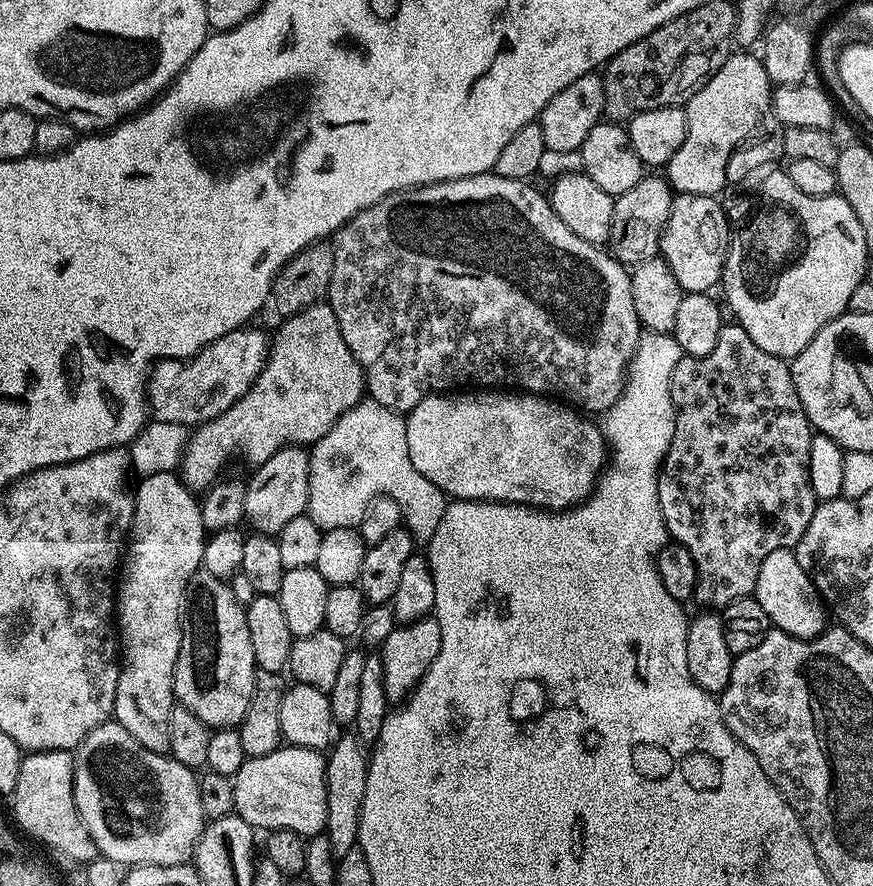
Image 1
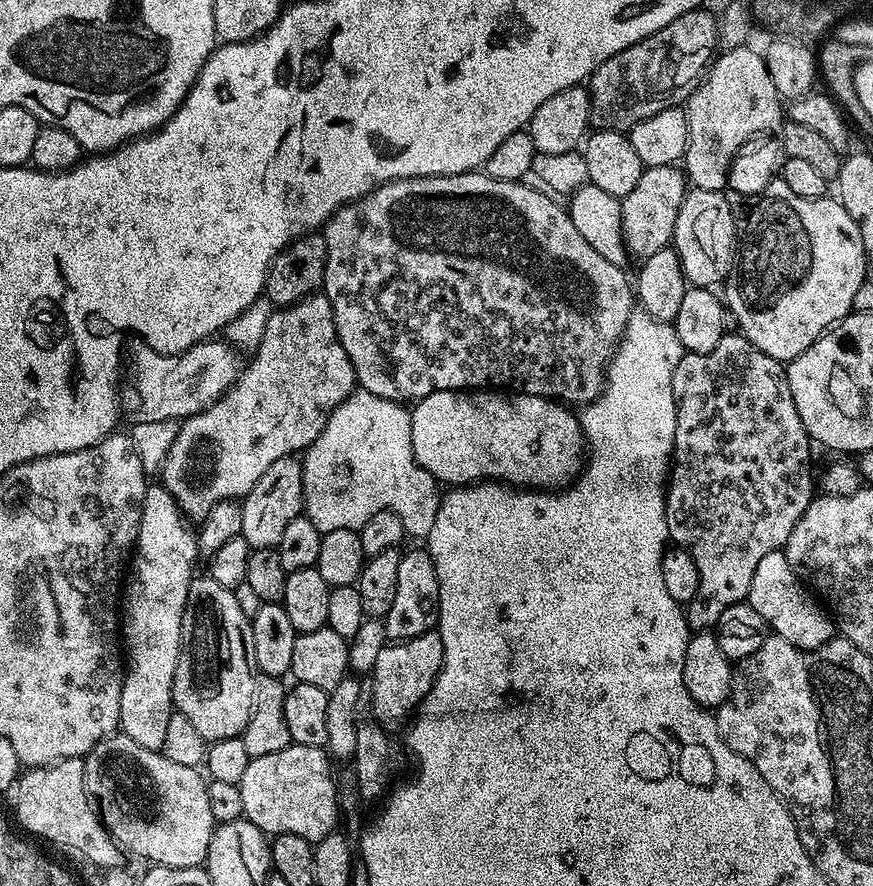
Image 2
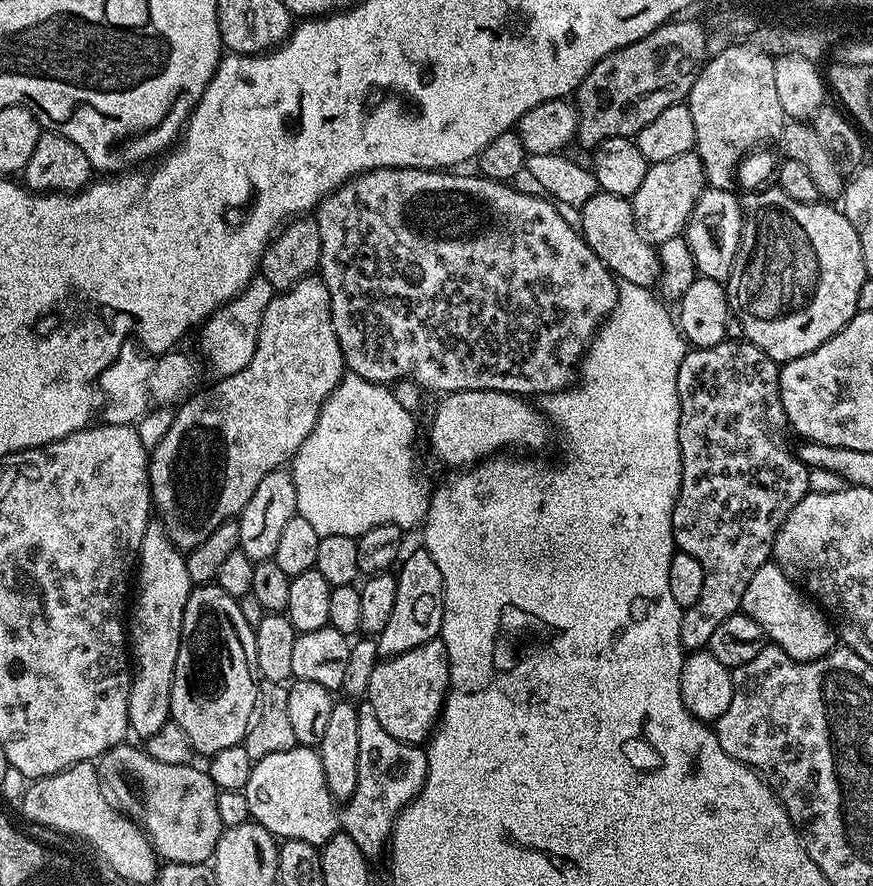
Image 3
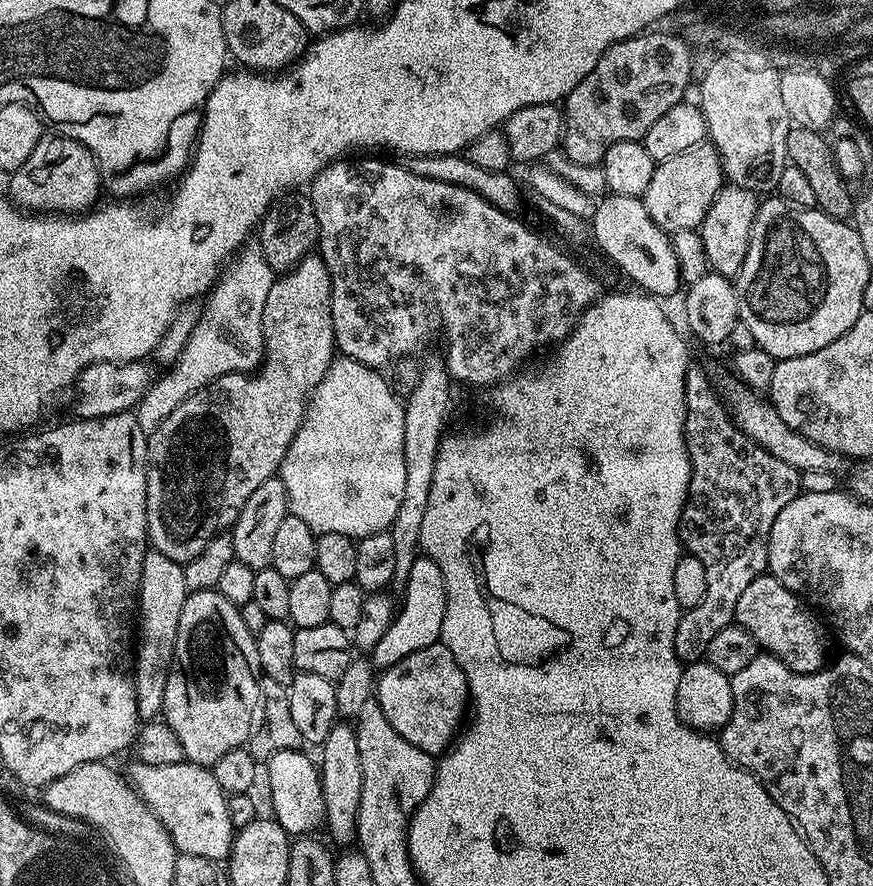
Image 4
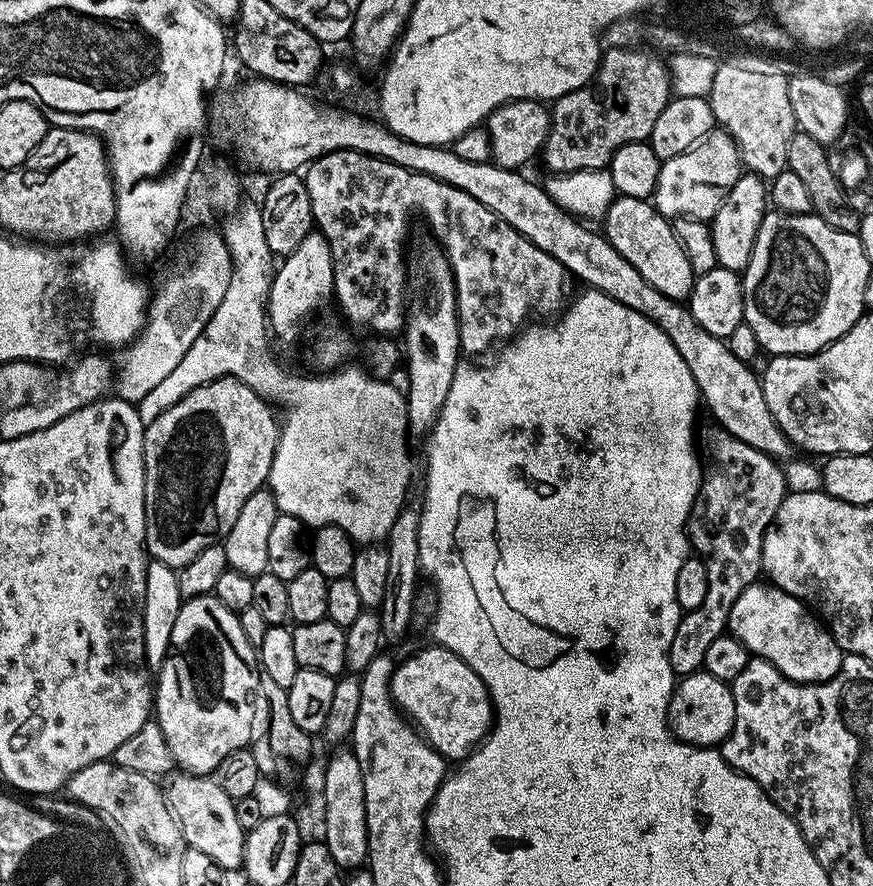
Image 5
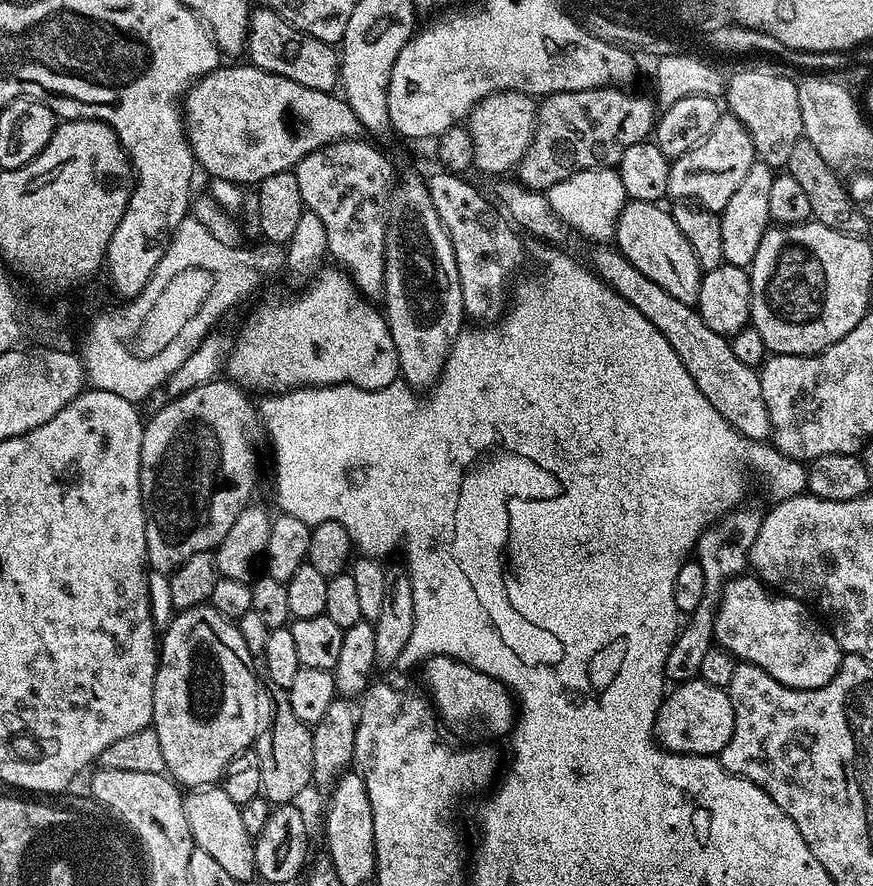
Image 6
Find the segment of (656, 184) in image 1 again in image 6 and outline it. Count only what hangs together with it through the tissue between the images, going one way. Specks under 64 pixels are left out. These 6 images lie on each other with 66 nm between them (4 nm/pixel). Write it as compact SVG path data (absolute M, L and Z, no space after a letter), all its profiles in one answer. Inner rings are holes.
M723 113L704 142L670 163L668 196L684 202L694 201L719 213L729 202L738 185L756 163L755 148L749 132L732 113Z

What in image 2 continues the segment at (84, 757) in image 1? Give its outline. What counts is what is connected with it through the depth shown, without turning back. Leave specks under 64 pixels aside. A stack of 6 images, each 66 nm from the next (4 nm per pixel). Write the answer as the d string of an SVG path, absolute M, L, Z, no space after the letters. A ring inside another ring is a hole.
M113 734L99 740L83 757L83 762L88 795L104 821L104 829L125 853L133 852L149 860L149 865L161 864L167 868L199 868L207 861L210 838L217 822L214 814L210 814L210 794L205 777L200 777L197 769L178 766L178 762L170 762L163 751L146 750L146 746L138 746L134 738L123 734Z

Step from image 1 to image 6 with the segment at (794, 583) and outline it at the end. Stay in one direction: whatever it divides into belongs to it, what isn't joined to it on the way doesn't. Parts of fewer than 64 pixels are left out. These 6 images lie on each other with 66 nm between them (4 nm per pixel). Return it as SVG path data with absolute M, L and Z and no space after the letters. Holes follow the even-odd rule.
M741 574L725 586L724 595L716 609L712 635L715 643L736 657L737 661L756 664L762 670L766 670L770 678L791 688L802 690L821 688L826 686L826 682L835 678L840 669L842 653L838 642L827 627L817 619L813 609L802 600L796 600L792 596L773 590L763 580L752 574Z

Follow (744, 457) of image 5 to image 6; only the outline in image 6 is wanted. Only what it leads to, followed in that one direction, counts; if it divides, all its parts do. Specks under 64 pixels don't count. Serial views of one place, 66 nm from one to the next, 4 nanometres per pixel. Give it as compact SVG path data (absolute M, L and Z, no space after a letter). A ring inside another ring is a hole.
M737 506L724 513L719 520L712 521L704 532L696 539L694 545L695 559L700 561L702 570L706 570L706 594L698 606L687 617L688 625L681 627L676 633L670 650L666 654L664 675L669 681L683 682L699 677L706 650L714 646L714 622L716 609L724 595L724 588L731 580L736 579L749 567L748 555L754 546L754 538L758 538L758 526L762 515L761 509Z

